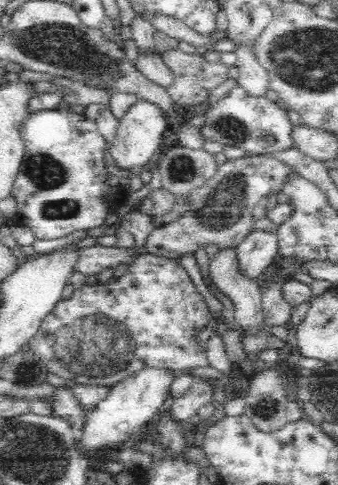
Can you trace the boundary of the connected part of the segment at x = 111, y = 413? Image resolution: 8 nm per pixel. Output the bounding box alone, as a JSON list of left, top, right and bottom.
[77,367,178,462]

